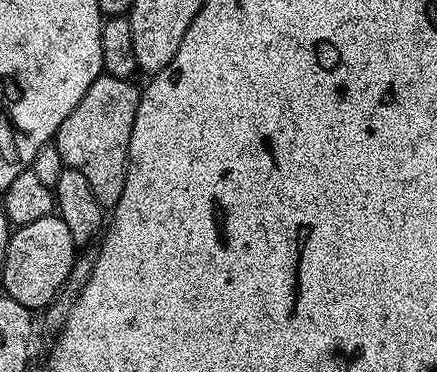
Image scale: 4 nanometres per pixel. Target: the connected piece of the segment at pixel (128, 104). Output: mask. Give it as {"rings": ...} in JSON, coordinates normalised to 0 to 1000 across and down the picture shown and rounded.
{"rings":[[[231,199],[190,250],[190,272],[135,336],[126,382],[135,422],[144,422],[151,449],[181,454],[208,495],[227,551],[243,562],[265,556],[272,530],[281,530],[286,468],[295,441],[295,382],[300,347],[309,336],[309,304],[318,293],[325,237],[311,234],[304,212],[275,212]]]}

